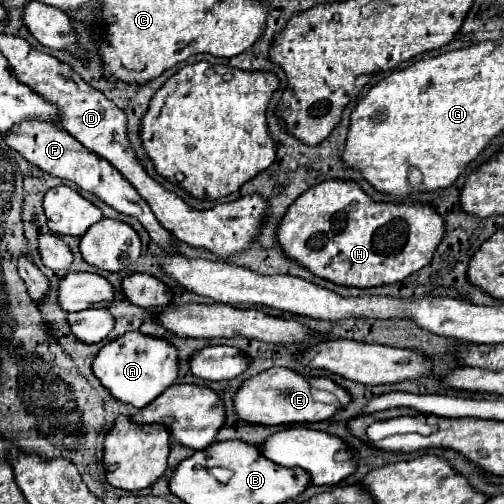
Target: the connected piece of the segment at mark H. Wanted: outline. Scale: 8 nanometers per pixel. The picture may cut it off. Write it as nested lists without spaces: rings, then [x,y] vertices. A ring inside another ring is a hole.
[[[326,180],[316,188],[310,188],[288,208],[280,222],[276,238],[288,258],[308,268],[312,274],[344,286],[382,286],[400,282],[422,266],[430,264],[436,244],[444,238],[444,220],[436,216],[428,204],[396,204],[396,202],[374,202],[356,182],[352,180]]]

